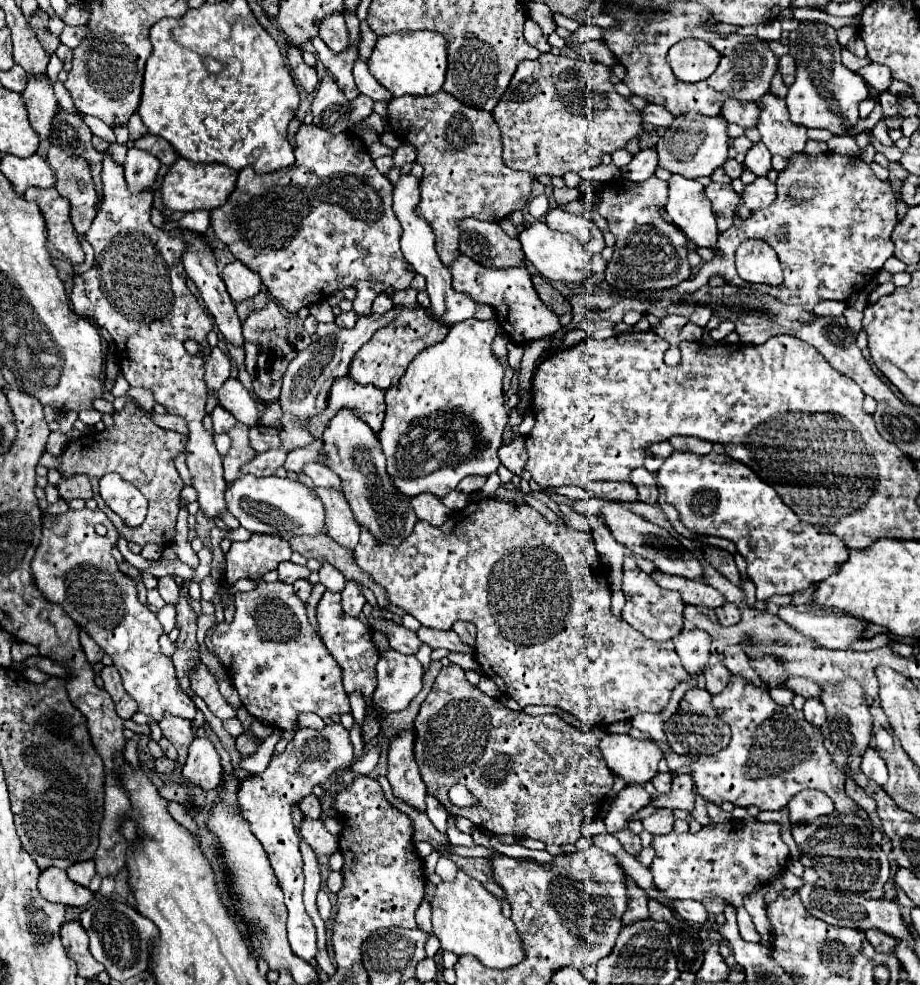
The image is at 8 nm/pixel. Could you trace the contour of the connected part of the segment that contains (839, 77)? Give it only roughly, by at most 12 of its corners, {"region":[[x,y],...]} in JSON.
{"region":[[827,23],[789,33],[791,121],[851,135],[861,75],[841,63]]}

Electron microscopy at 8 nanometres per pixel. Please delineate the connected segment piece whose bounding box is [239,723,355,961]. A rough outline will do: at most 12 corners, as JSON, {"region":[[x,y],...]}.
{"region":[[341,723],[299,729],[239,805],[289,909],[295,955],[317,955],[293,809],[355,761]]}

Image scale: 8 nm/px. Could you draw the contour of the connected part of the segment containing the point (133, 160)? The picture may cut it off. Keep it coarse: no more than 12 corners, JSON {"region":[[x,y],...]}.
{"region":[[127,151],[125,179],[137,193],[153,185],[159,159],[149,151]]}

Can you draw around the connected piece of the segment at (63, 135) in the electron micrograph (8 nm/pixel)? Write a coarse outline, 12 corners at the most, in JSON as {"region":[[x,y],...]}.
{"region":[[55,113],[51,145],[89,161],[101,199],[103,155],[79,113]]}

